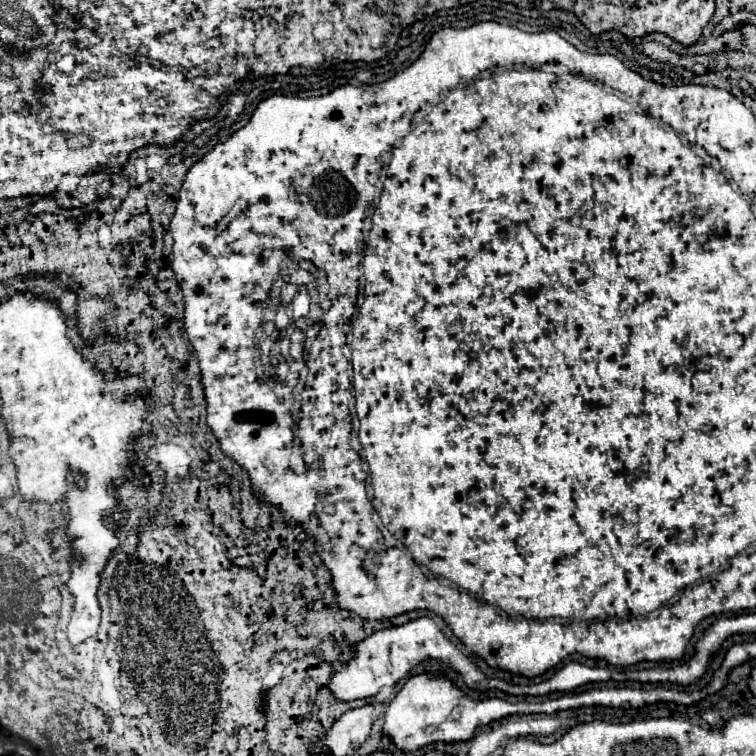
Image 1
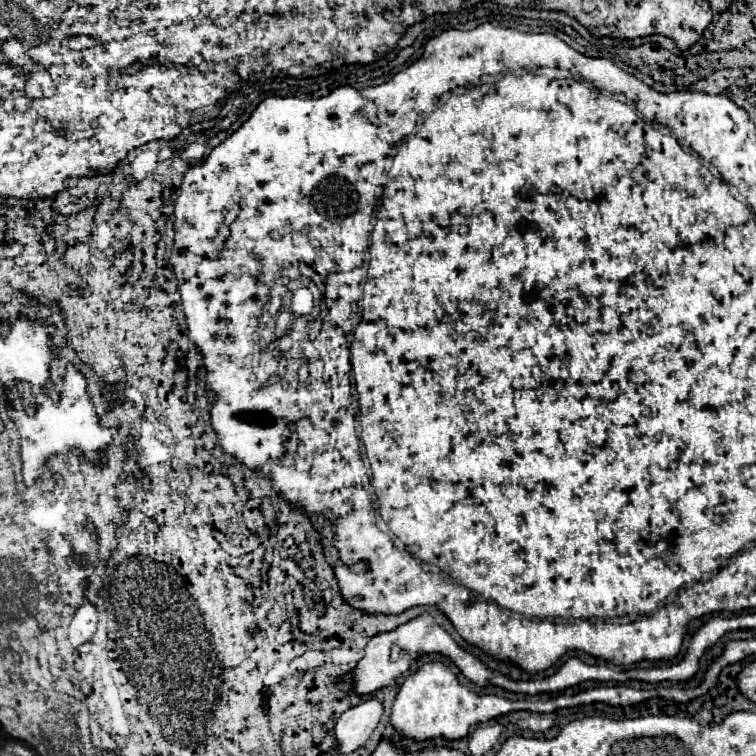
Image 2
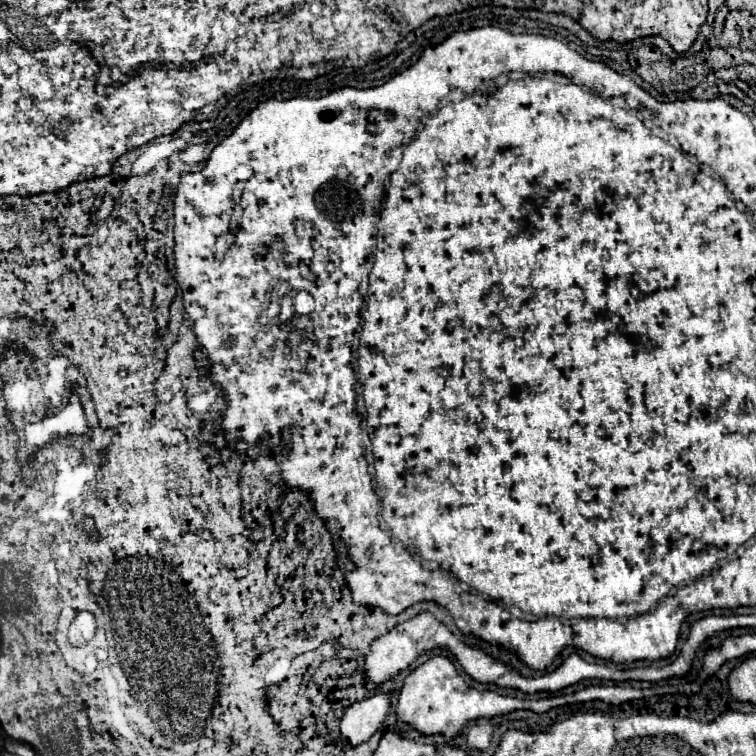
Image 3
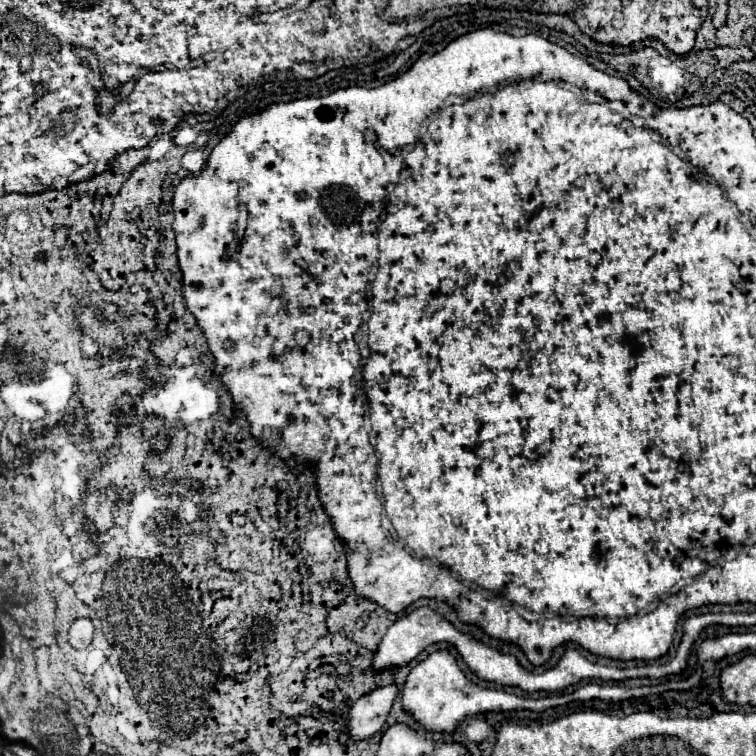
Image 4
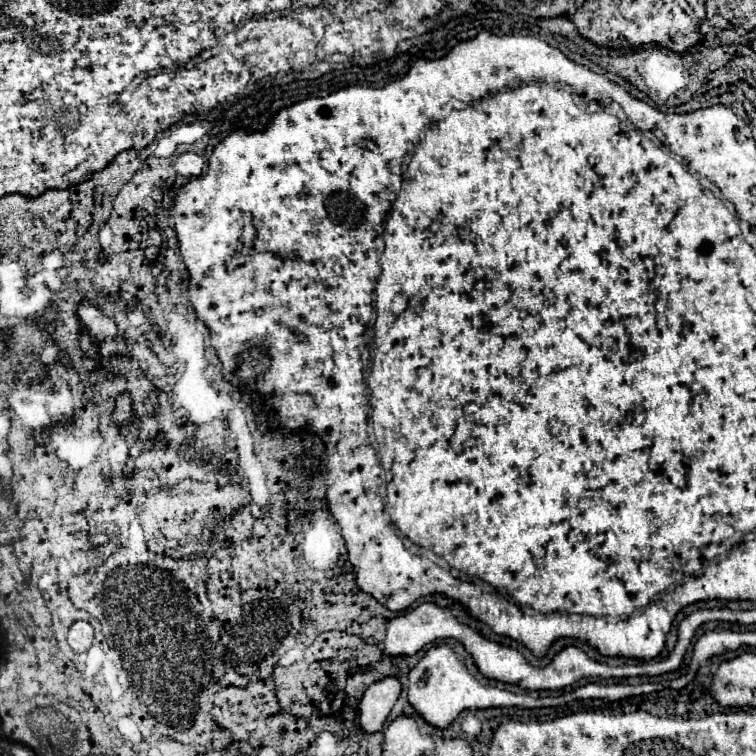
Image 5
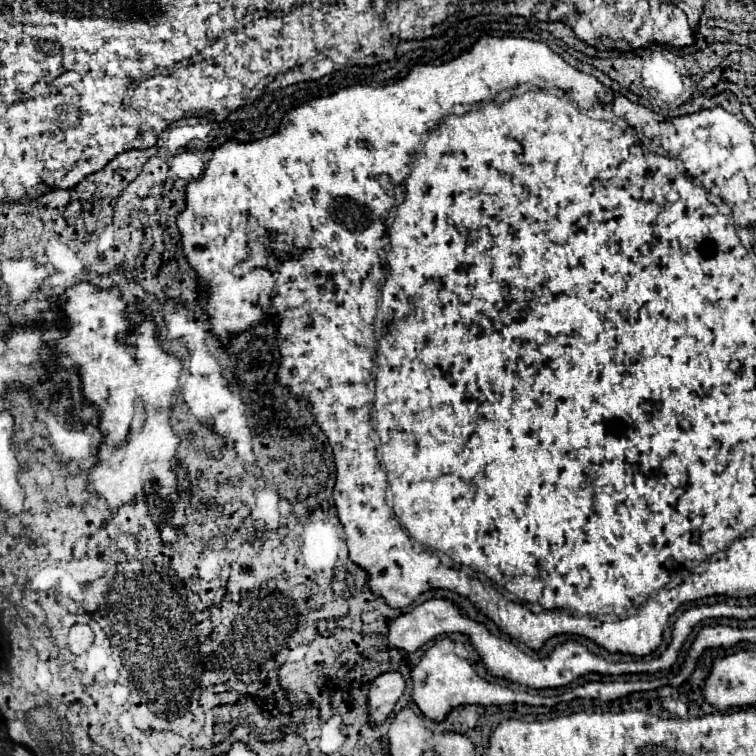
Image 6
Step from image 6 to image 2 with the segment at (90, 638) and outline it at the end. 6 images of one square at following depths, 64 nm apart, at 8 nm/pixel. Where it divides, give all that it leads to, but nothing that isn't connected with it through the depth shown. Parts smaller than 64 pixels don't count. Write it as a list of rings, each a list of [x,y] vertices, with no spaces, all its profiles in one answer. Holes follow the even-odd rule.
[[[84,598],[68,628],[70,644],[78,646],[78,644],[88,642],[96,632],[96,624],[98,624],[98,608],[88,598]]]

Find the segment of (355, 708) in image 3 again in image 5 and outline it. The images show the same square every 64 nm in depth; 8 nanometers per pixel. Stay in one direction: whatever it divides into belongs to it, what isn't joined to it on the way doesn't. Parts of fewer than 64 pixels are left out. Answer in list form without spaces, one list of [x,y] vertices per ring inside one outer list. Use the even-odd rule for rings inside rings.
[[[390,676],[372,684],[364,692],[362,700],[358,702],[358,724],[362,732],[372,734],[382,730],[392,706],[400,696],[400,690],[402,690],[400,680]]]

